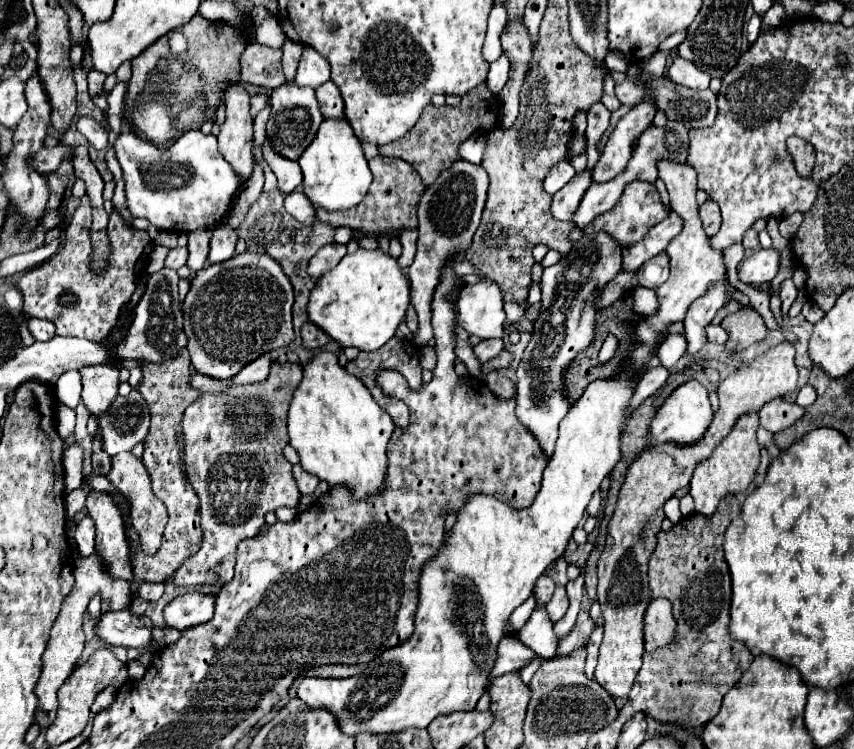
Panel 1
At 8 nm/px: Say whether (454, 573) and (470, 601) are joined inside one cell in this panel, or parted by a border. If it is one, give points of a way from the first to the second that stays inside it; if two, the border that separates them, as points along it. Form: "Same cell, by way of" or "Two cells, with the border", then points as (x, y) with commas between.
Same cell, by way of (468, 584)

